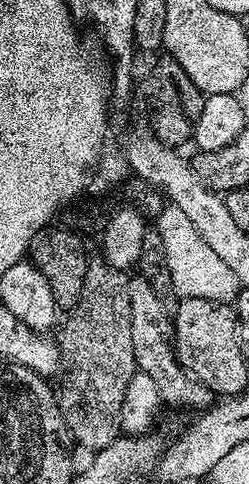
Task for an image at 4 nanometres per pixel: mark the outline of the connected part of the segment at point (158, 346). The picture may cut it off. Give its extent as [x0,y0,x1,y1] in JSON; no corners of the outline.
[127,277,215,411]

